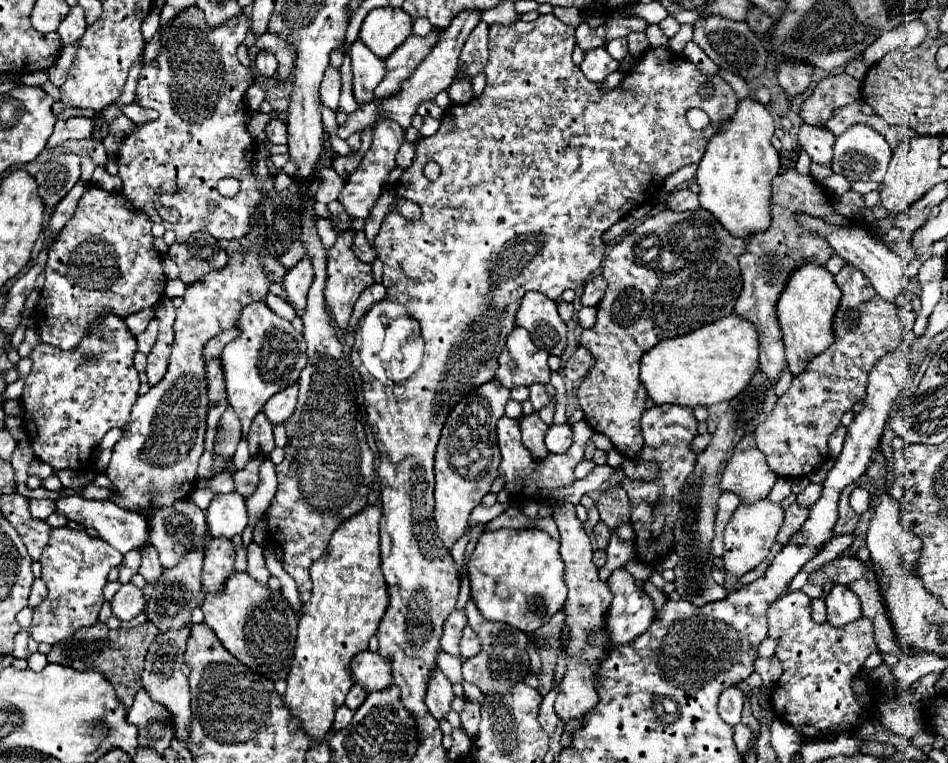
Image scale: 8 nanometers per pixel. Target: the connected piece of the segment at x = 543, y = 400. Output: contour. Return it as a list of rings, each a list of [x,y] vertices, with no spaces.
[[[533,385],[533,387],[529,387],[529,391],[531,391],[531,403],[533,403],[533,411],[539,411],[539,409],[543,409],[545,405],[549,405],[553,399],[545,393],[545,387],[543,385]]]

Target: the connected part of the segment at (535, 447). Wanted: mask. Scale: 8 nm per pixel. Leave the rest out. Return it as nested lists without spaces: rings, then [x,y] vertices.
[[[535,413],[529,417],[521,417],[519,425],[521,425],[525,447],[531,451],[535,459],[544,459],[548,454],[544,438],[549,427]]]

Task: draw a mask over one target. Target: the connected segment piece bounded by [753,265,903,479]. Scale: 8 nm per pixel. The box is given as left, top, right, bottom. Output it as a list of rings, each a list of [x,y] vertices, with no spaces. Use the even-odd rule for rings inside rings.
[[[845,265],[835,275],[835,281],[843,291],[833,321],[835,343],[823,355],[809,361],[805,373],[793,377],[789,391],[777,399],[765,423],[753,433],[757,447],[765,453],[767,465],[777,477],[805,477],[827,459],[827,439],[839,427],[841,415],[857,401],[863,401],[869,371],[901,343],[903,325],[897,307],[889,307],[889,303],[869,287],[861,271]]]

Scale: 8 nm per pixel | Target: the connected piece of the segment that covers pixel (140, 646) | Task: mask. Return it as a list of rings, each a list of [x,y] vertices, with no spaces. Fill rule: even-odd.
[[[97,621],[91,627],[81,627],[81,631],[77,631],[77,635],[73,635],[71,639],[53,645],[51,653],[47,655],[47,661],[67,665],[77,671],[85,671],[85,669],[101,671],[117,691],[119,701],[125,707],[131,707],[135,693],[141,689],[141,673],[143,673],[143,659],[147,655],[147,647],[157,637],[157,633],[159,629],[149,621],[133,629],[109,629],[105,623]]]

